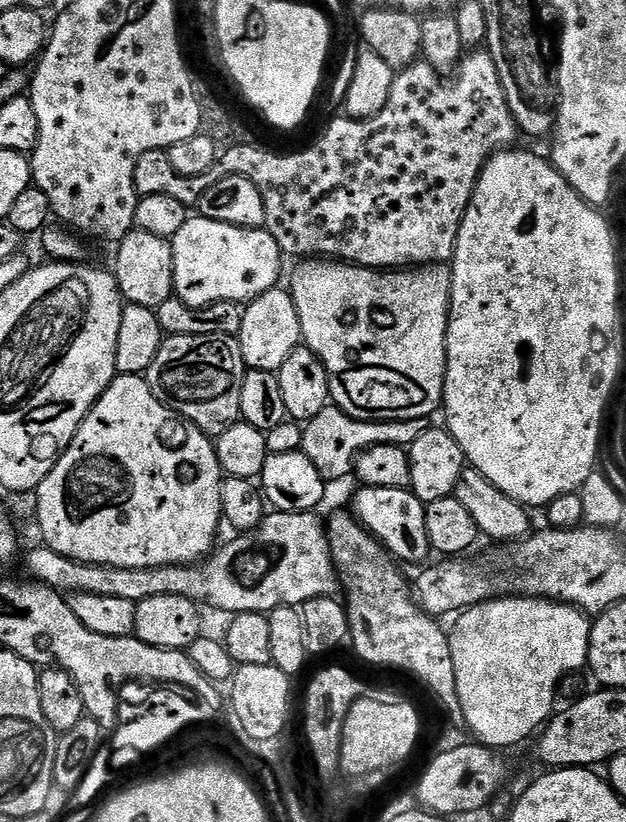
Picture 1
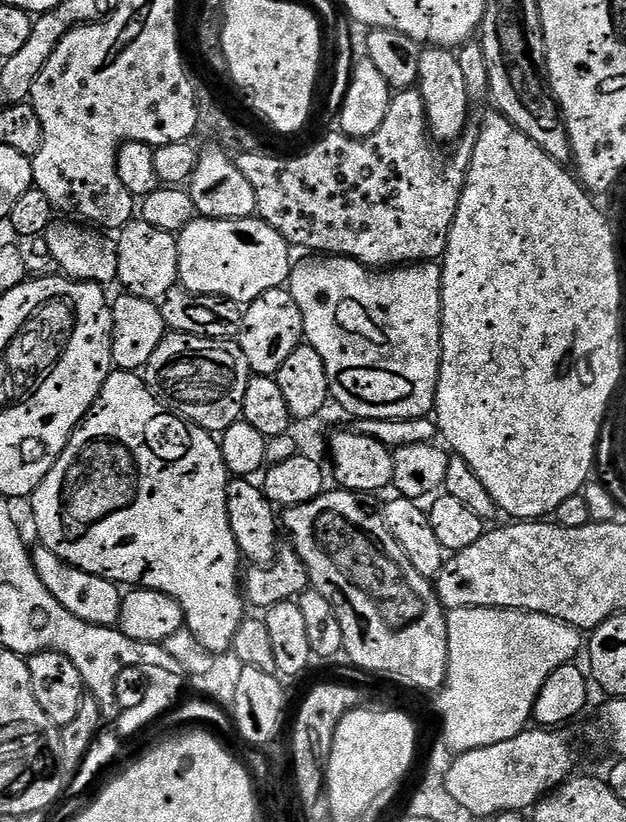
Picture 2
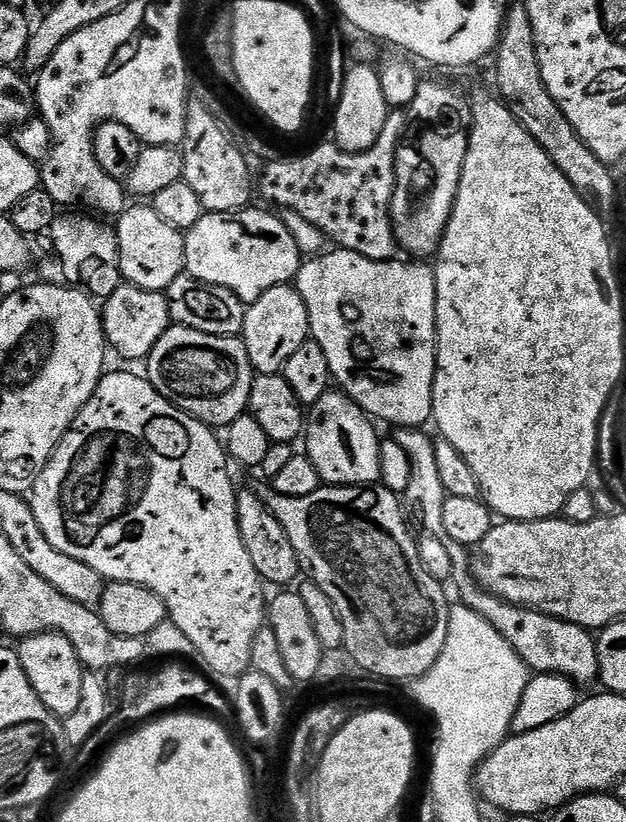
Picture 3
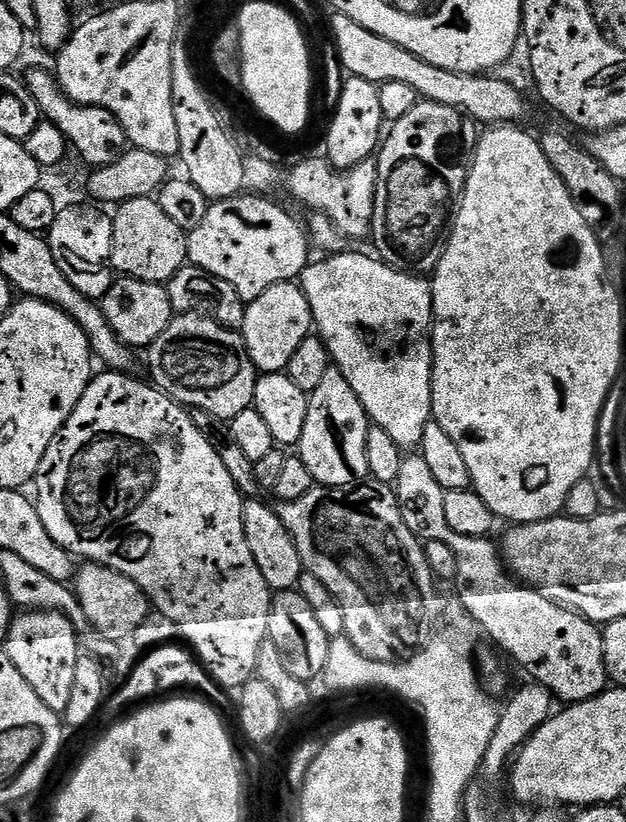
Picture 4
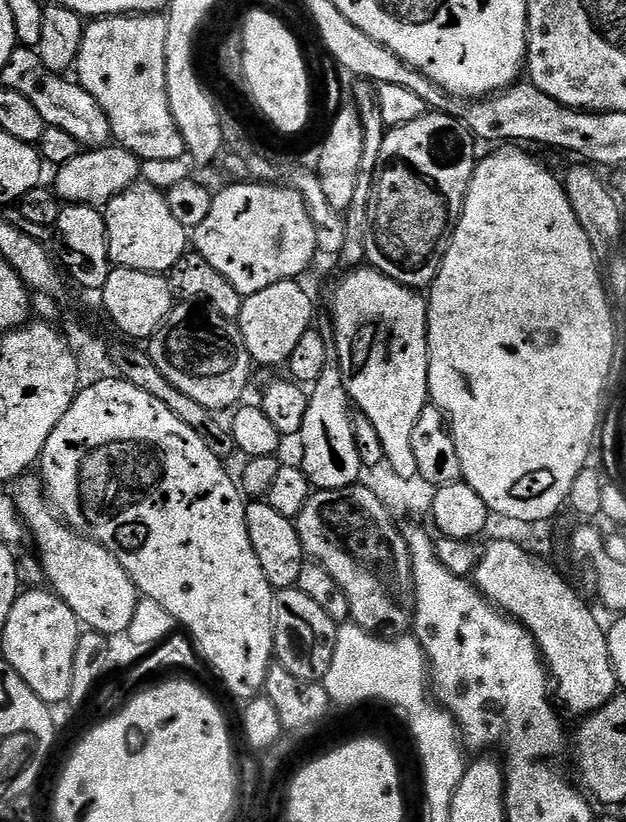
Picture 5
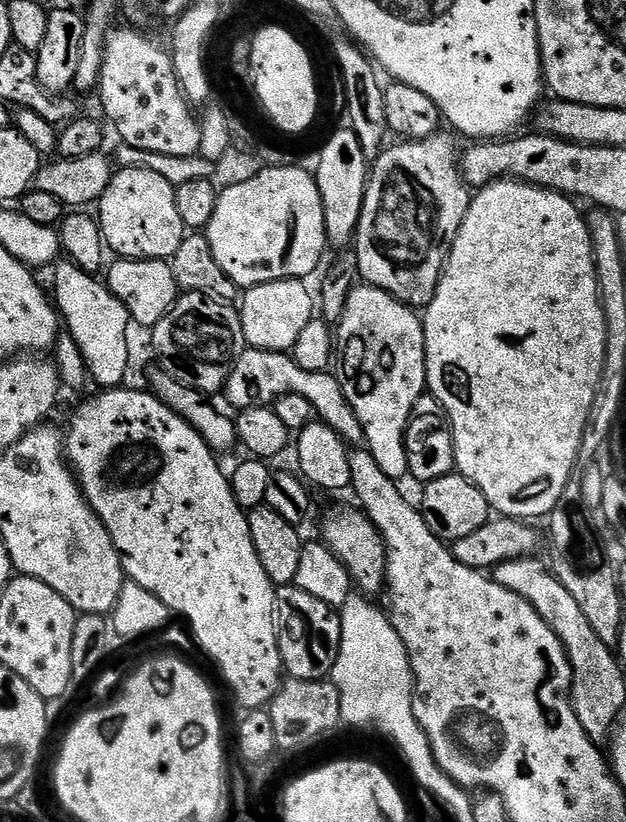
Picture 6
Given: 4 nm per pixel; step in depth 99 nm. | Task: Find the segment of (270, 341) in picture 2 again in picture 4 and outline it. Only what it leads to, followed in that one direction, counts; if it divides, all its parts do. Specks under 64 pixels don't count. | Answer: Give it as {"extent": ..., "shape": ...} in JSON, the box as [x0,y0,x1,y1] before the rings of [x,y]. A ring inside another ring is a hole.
{"extent":[242,283,313,373],"shape":[[[299,283],[275,284],[266,290],[266,294],[247,301],[242,335],[248,357],[252,359],[257,373],[285,371],[294,350],[298,350],[298,346],[302,346],[305,338],[313,332],[310,302],[306,302],[306,294]]]}

